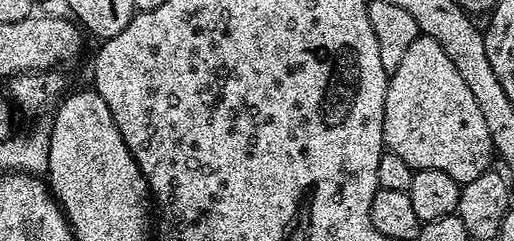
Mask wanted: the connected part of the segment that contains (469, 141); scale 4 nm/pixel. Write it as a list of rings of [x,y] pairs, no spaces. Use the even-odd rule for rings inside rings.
[[[419,36],[415,44],[407,48],[399,68],[395,68],[395,72],[389,75],[387,100],[383,108],[383,136],[386,151],[407,160],[414,172],[447,172],[451,180],[462,184],[475,180],[475,176],[483,176],[483,172],[490,169],[492,162],[489,161],[495,158],[491,132],[487,132],[487,120],[483,120],[483,111],[479,109],[471,88],[467,88],[463,76],[459,76],[447,52],[443,52],[435,40],[424,36]]]

